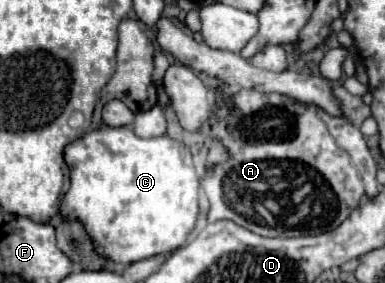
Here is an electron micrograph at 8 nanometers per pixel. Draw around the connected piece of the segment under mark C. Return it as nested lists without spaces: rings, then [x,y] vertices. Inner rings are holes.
[[[105,126],[67,144],[63,158],[71,170],[71,186],[61,202],[61,216],[63,220],[79,220],[103,258],[115,264],[131,264],[177,250],[191,236],[199,214],[199,176],[191,150],[183,142],[169,136],[139,138],[129,126]]]

